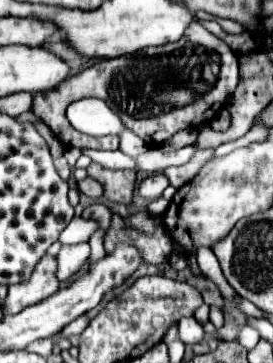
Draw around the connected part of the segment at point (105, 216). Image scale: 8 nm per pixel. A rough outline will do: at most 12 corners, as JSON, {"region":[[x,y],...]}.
{"region":[[102,203],[84,209],[82,217],[94,217],[106,227],[112,211]]}

